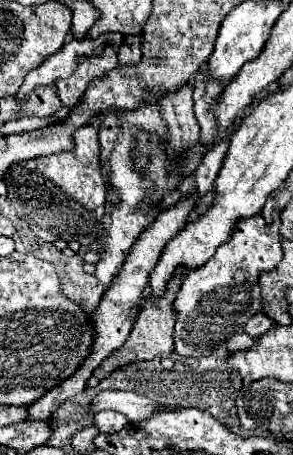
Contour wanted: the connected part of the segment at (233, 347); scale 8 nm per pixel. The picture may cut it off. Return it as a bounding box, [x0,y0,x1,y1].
[227,332,257,352]

